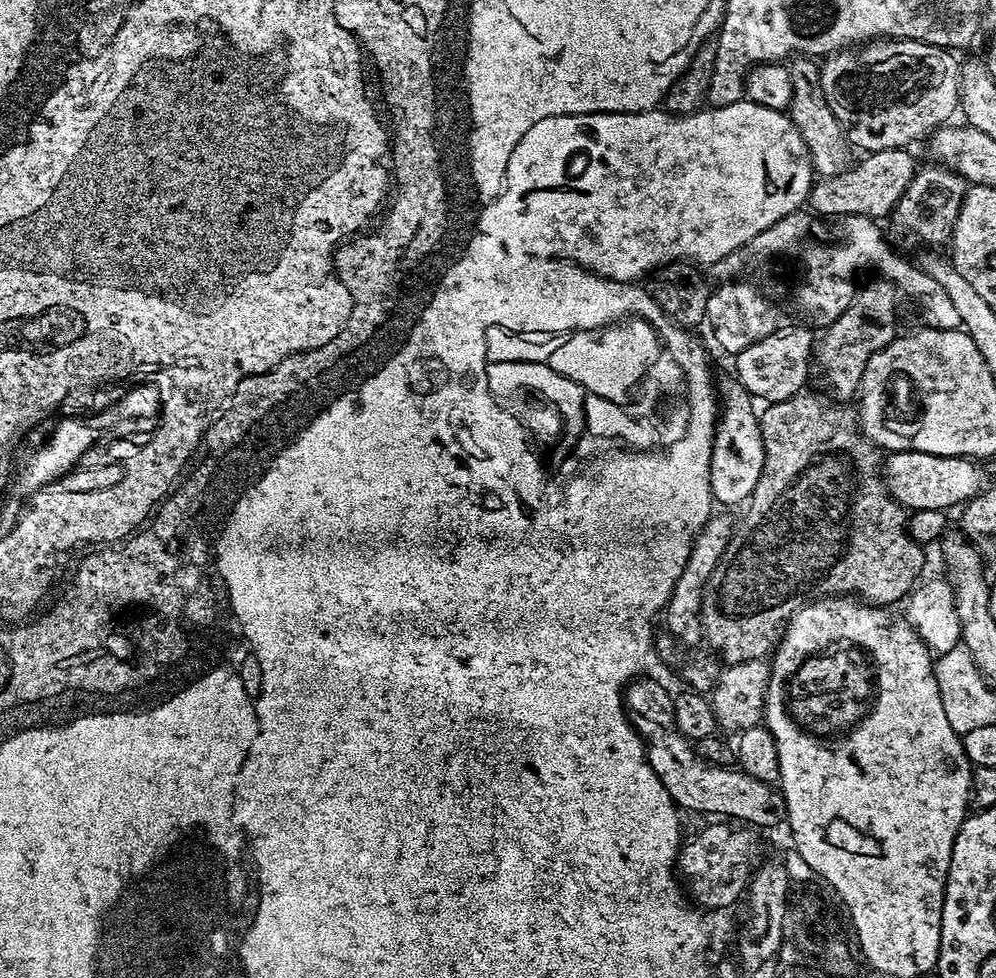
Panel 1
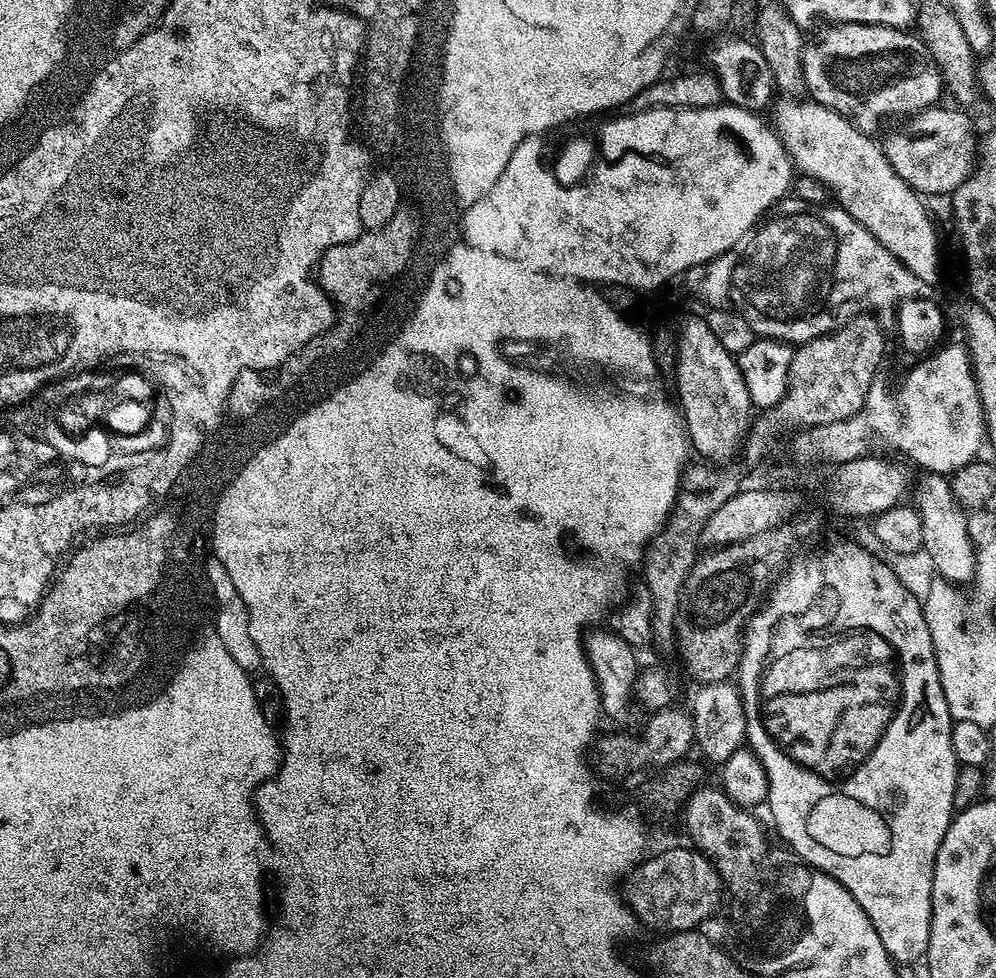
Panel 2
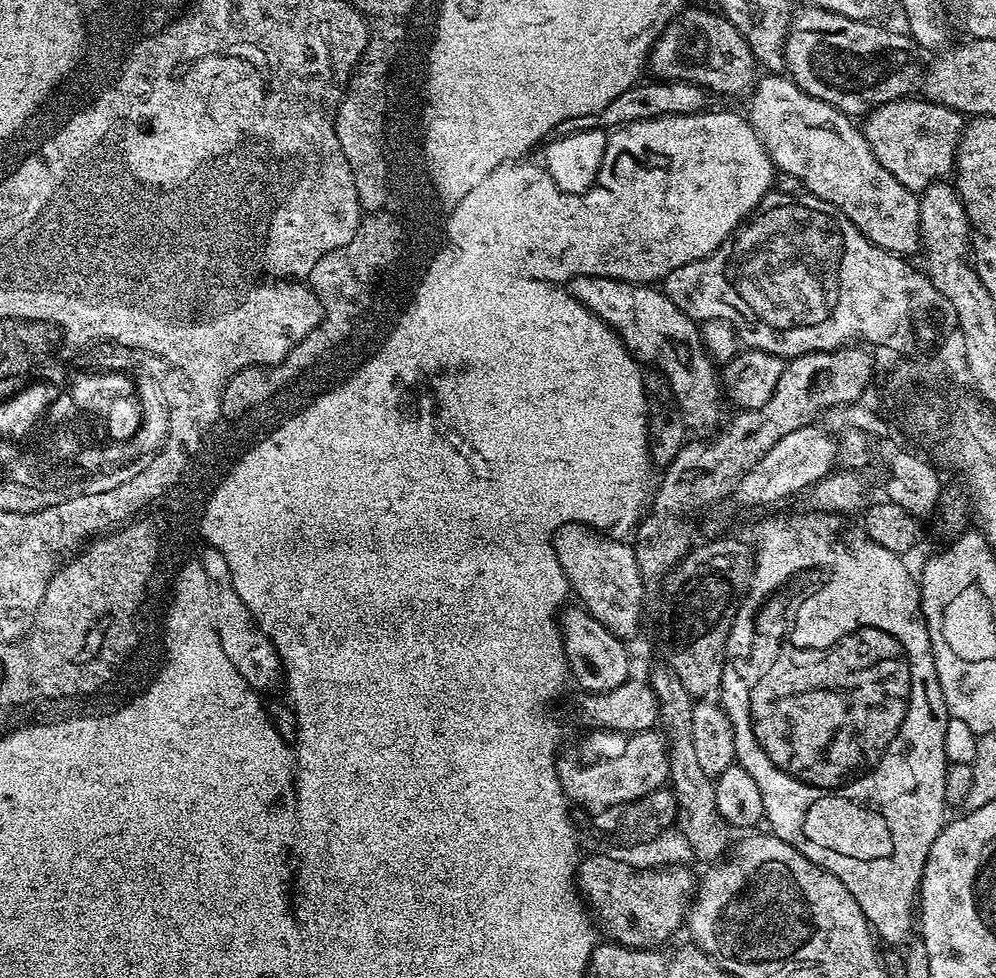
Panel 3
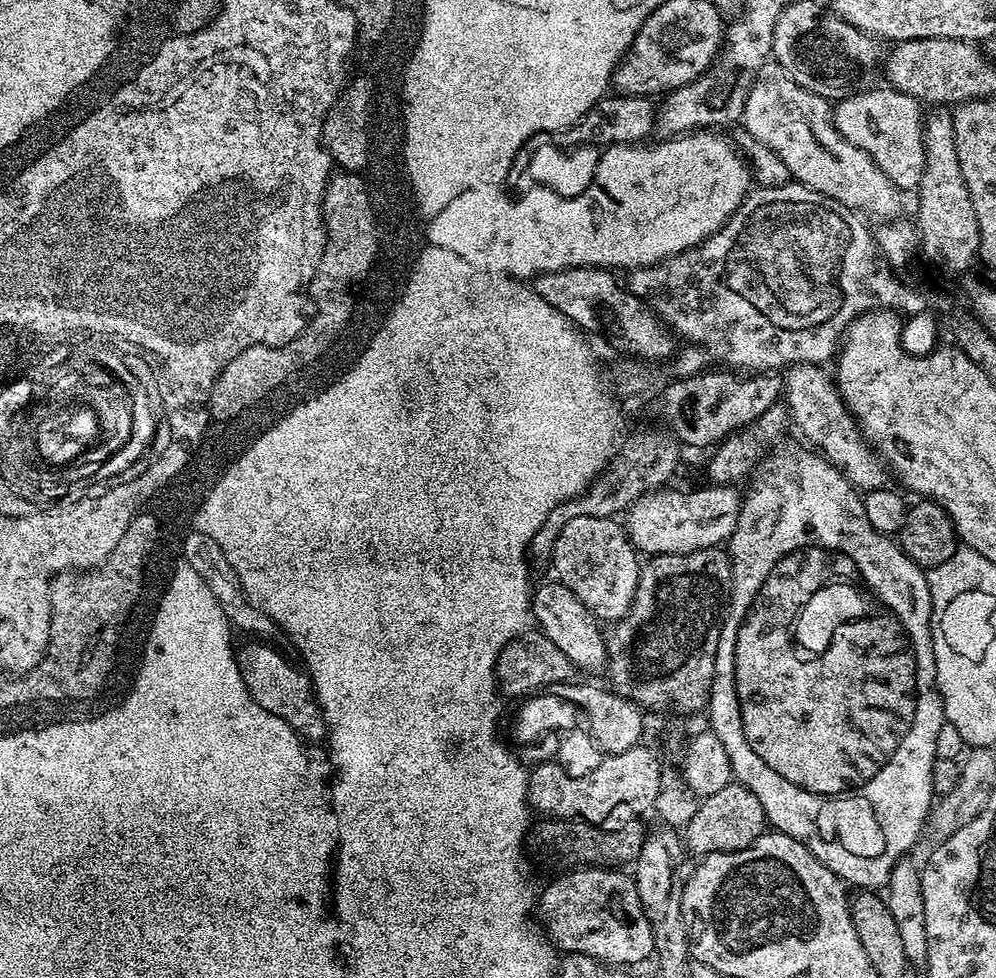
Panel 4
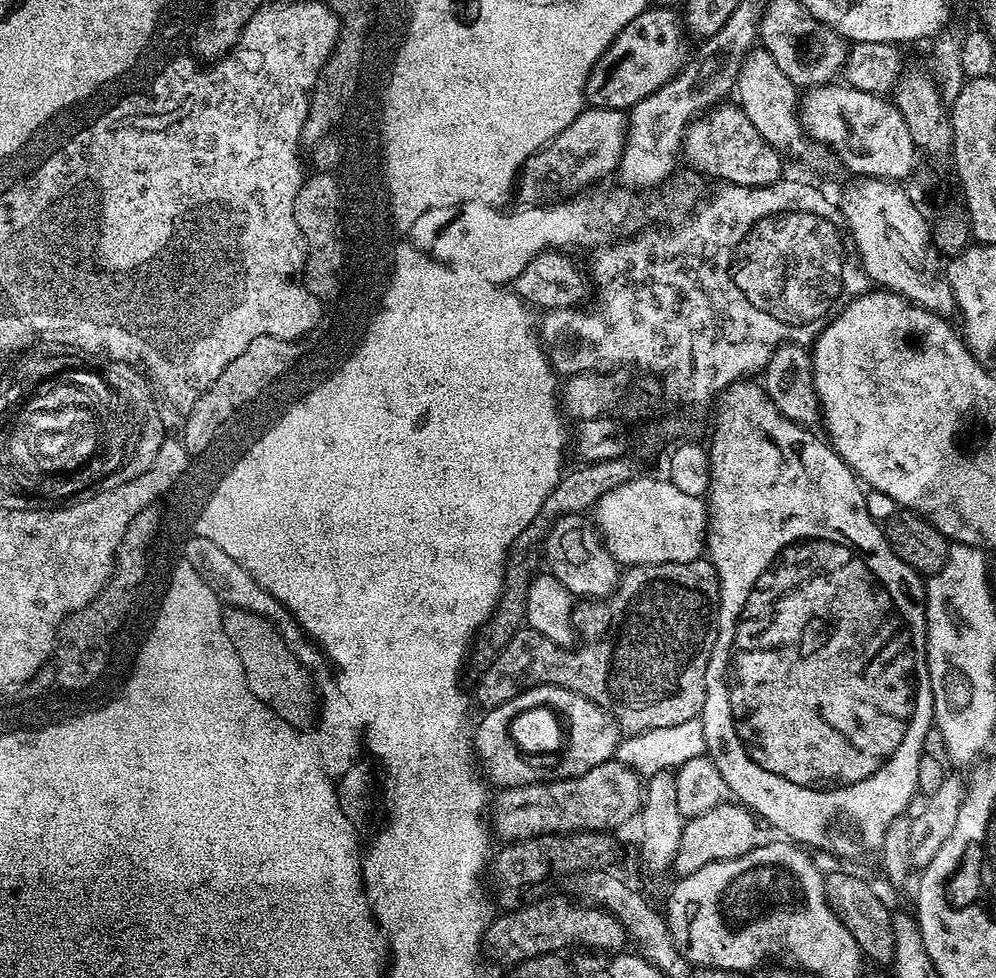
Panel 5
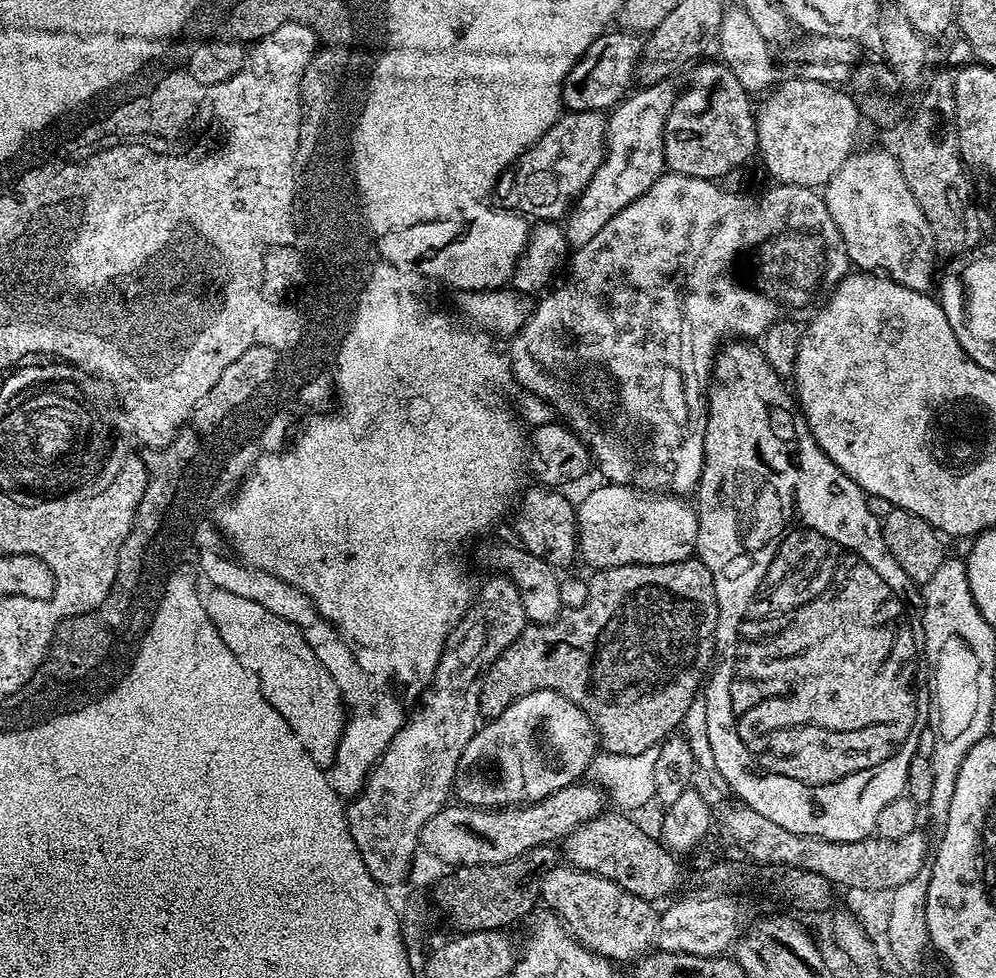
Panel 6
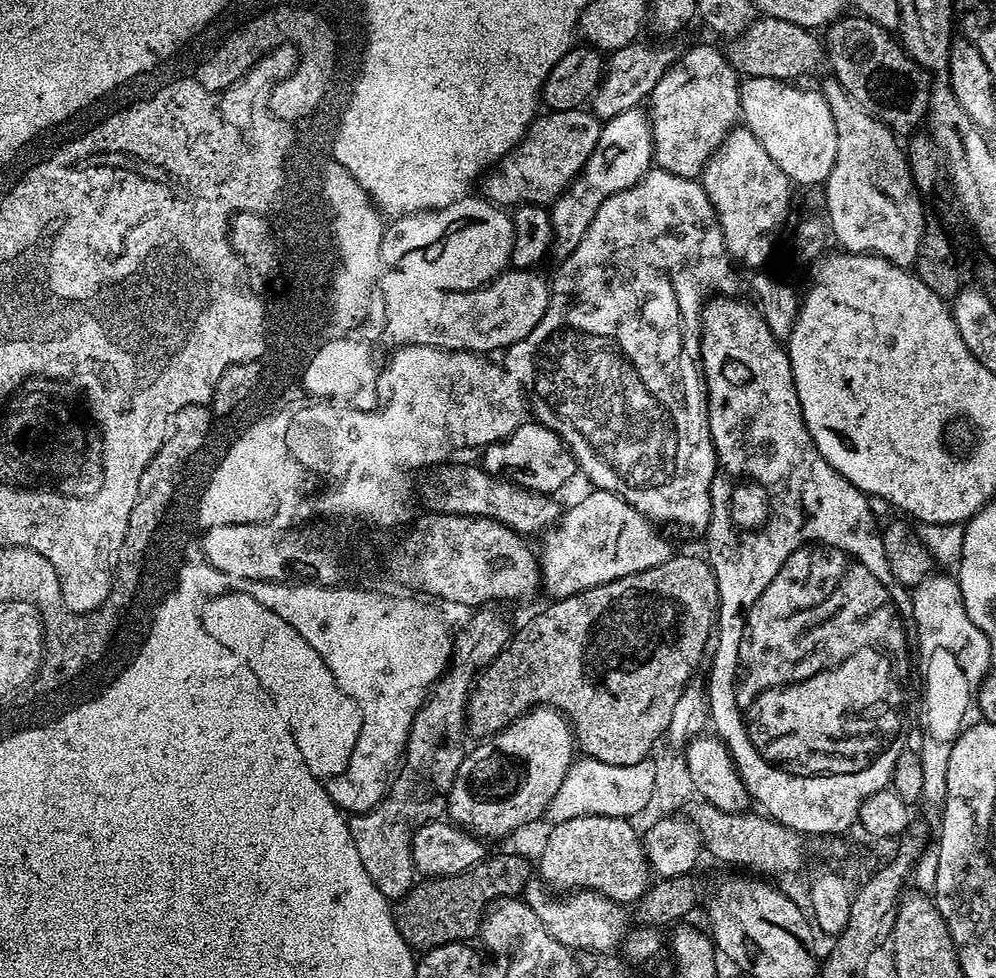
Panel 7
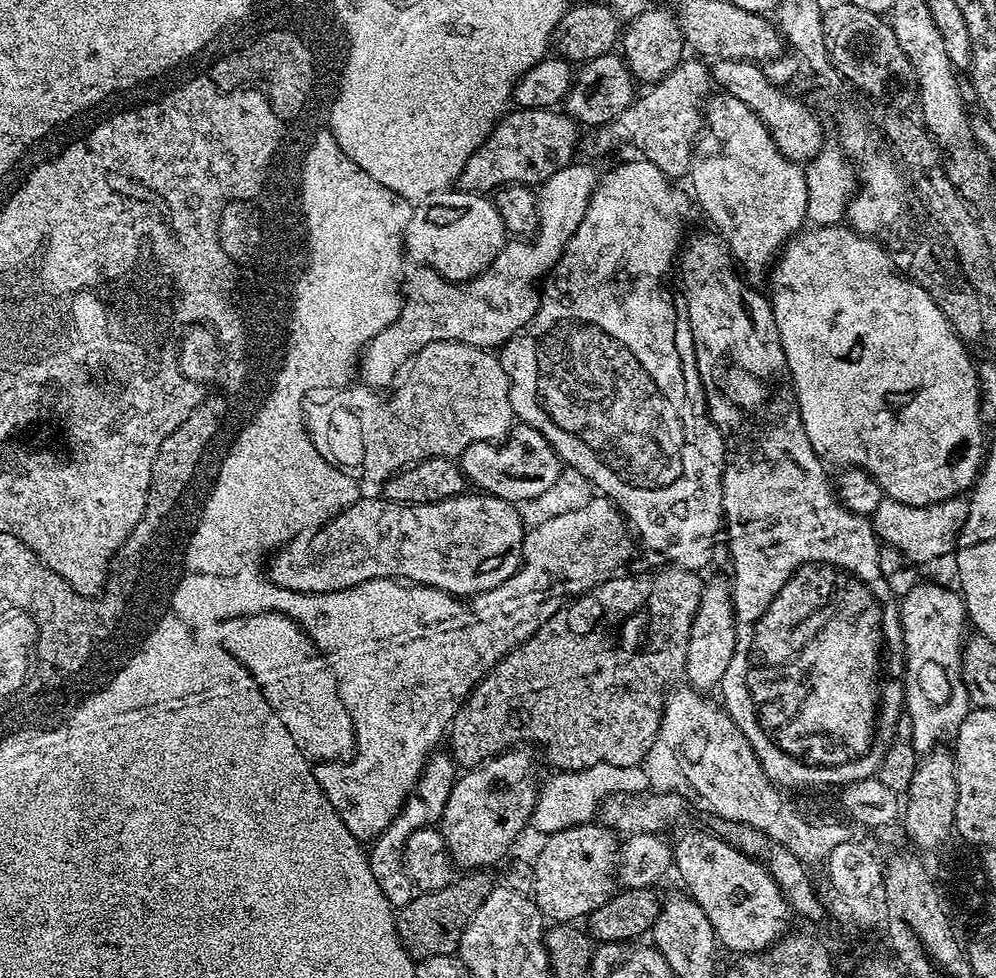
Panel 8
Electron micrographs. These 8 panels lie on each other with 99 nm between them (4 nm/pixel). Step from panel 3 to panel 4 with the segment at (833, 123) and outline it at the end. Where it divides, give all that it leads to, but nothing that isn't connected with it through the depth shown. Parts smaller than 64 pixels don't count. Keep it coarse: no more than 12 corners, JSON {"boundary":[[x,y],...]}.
{"boundary":[[780,64],[756,75],[742,128],[791,179],[880,222],[901,189]]}

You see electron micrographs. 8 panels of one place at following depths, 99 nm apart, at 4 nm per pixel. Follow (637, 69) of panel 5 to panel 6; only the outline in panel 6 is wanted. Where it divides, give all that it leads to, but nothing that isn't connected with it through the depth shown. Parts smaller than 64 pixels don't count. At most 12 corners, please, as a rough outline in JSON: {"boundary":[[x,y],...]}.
{"boundary":[[603,32],[564,79],[564,108],[604,112],[629,95],[642,40]]}

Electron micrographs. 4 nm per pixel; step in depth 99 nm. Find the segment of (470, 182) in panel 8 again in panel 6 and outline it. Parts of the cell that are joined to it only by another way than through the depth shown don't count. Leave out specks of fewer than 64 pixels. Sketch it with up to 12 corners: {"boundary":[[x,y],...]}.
{"boundary":[[565,111],[495,178],[495,203],[567,217],[604,160],[604,112]]}

